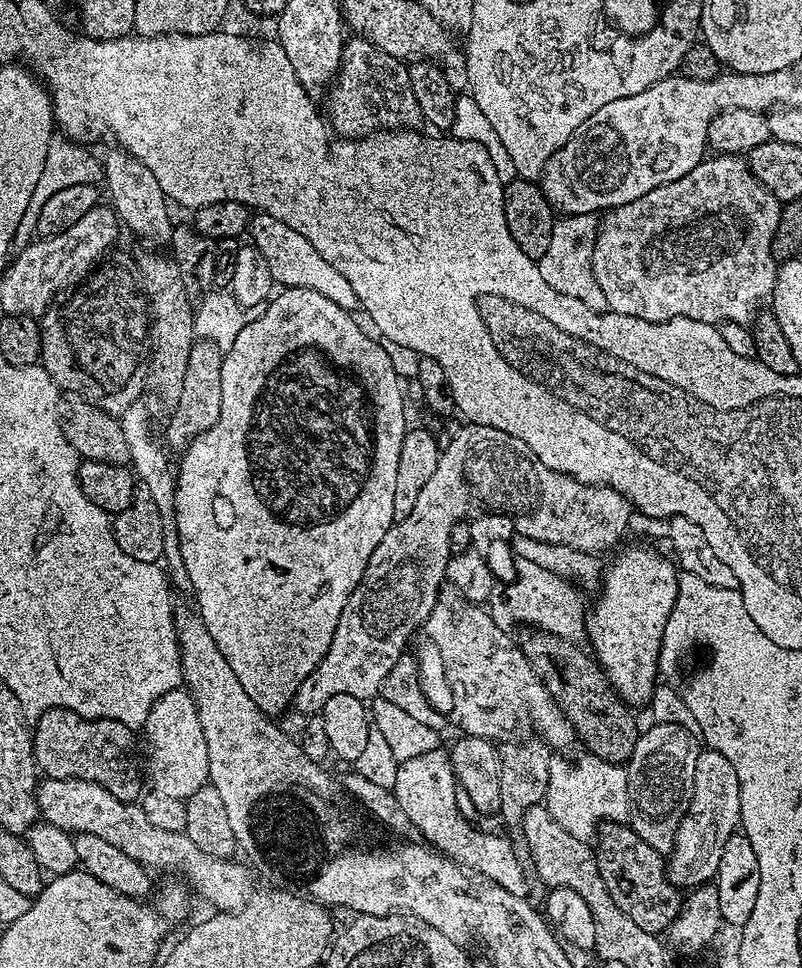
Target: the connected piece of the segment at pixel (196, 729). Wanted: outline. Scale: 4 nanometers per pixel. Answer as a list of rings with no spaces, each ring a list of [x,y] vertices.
[[[179,688],[160,695],[152,704],[140,734],[142,770],[153,791],[184,801],[209,781],[206,740],[198,721],[196,704],[187,689]]]

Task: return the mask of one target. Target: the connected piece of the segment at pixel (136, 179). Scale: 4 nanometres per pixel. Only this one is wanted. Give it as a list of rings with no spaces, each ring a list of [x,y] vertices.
[[[119,146],[111,147],[105,150],[104,160],[102,156],[102,176],[104,172],[103,187],[106,189],[107,199],[108,196],[112,199],[110,207],[115,212],[117,221],[123,227],[125,224],[148,247],[145,249],[160,250],[163,249],[160,248],[163,244],[164,247],[171,245],[174,221],[168,213],[170,201],[162,186],[158,186],[154,174],[150,174],[150,170],[146,170],[146,166],[142,166],[142,162],[134,158],[134,154]]]

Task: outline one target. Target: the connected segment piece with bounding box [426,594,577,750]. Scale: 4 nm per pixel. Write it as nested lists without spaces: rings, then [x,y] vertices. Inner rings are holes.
[[[451,595],[440,596],[426,625],[426,633],[440,651],[440,664],[452,691],[451,723],[453,720],[463,735],[493,742],[504,738],[499,736],[514,731],[519,724],[532,724],[540,735],[537,737],[553,750],[575,745],[576,731],[566,714],[562,714],[558,702],[554,702],[527,651],[491,620],[487,607]]]

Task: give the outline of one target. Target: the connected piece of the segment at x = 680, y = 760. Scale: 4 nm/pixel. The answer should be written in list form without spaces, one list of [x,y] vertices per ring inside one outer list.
[[[652,722],[641,731],[634,746],[634,754],[626,762],[628,793],[632,809],[627,823],[642,838],[662,854],[671,853],[678,826],[688,812],[694,794],[694,770],[698,762],[697,737],[691,736],[682,726]]]

